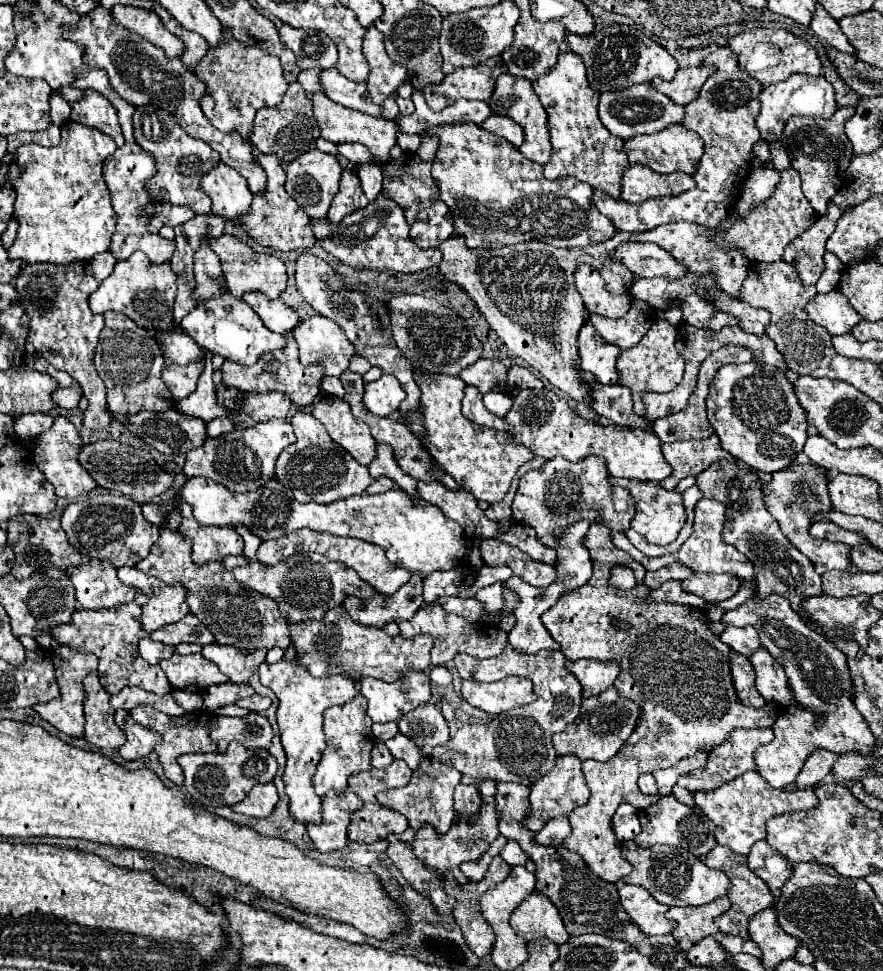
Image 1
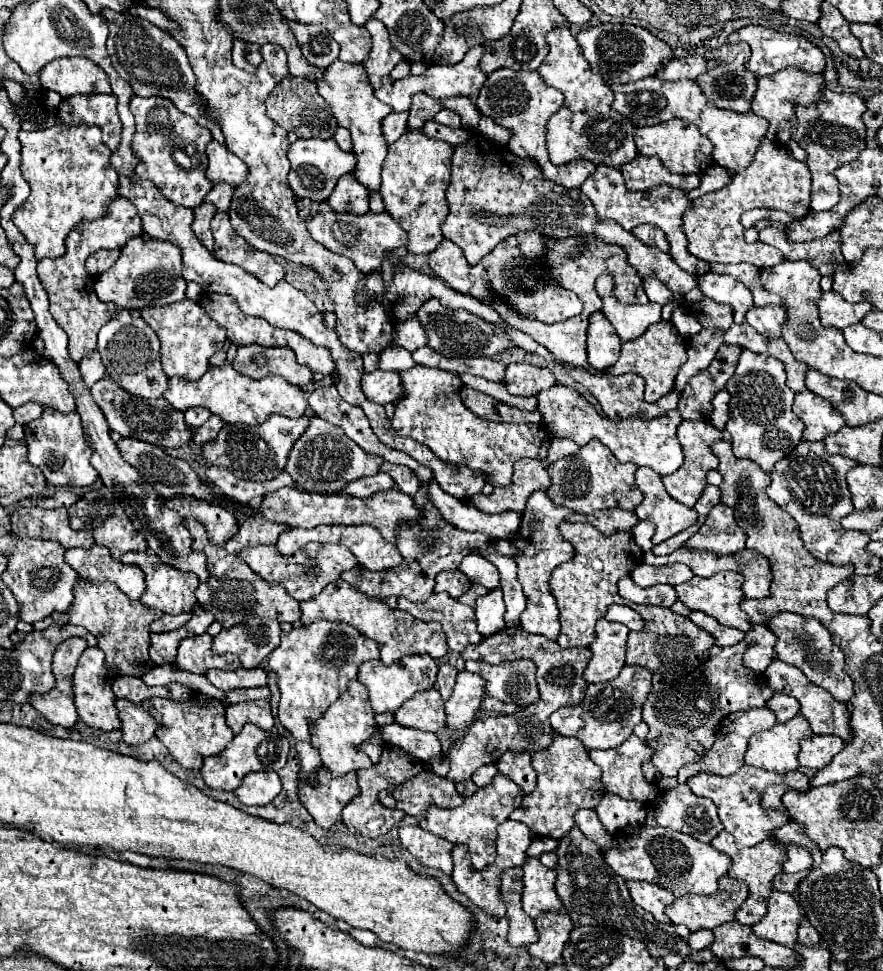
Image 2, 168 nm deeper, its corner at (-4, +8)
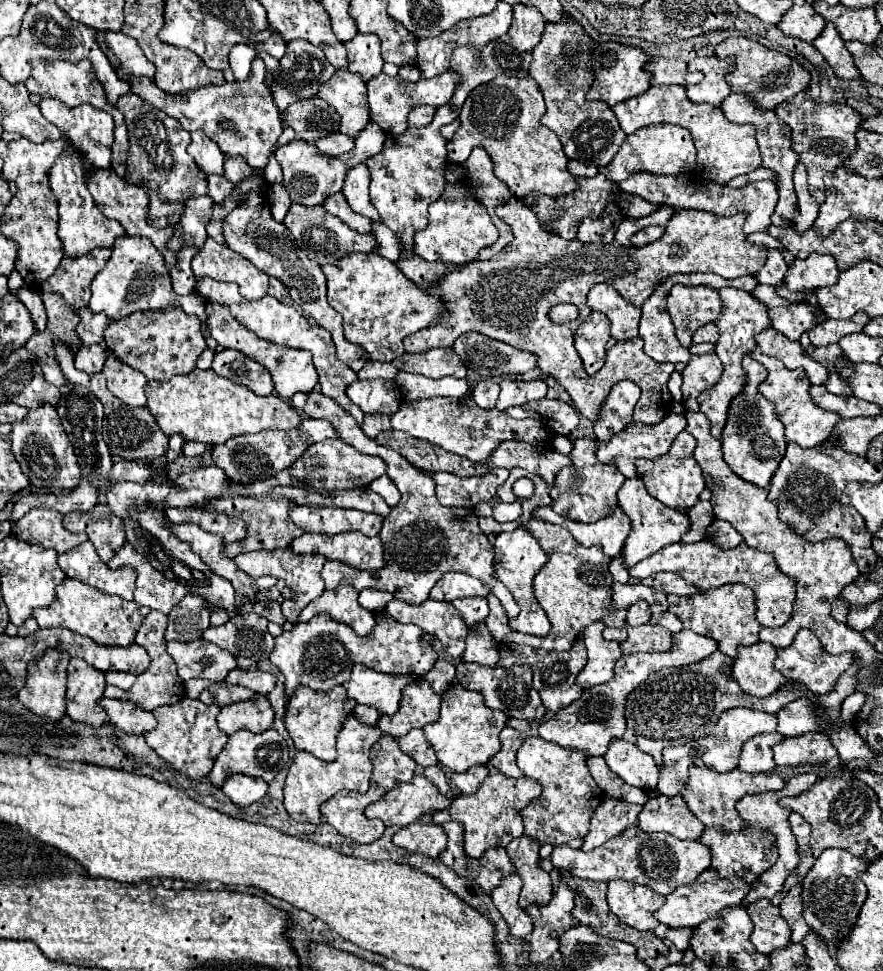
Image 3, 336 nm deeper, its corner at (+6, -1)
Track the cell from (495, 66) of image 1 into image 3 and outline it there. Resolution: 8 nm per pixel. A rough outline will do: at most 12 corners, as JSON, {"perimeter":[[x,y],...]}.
{"perimeter":[[448,70],[410,84],[380,74],[366,82],[370,120],[386,134],[408,128],[420,104],[444,106],[460,78]]}

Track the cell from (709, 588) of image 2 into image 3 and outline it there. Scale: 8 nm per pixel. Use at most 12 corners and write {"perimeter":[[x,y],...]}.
{"perimeter":[[728,584],[668,596],[684,628],[728,658],[758,642],[754,592]]}

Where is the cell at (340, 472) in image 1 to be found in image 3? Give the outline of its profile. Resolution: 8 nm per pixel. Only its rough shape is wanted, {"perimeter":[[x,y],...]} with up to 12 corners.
{"perimeter":[[342,440],[312,444],[290,474],[316,490],[368,488],[378,456]]}

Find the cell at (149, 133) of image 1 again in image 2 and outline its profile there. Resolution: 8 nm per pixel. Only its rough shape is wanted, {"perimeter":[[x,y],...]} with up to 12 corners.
{"perimeter":[[162,97],[130,101],[136,175],[202,205],[206,127]]}

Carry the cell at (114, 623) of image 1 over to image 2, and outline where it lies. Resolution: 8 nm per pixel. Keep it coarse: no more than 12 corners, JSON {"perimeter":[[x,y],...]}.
{"perimeter":[[80,579],[70,613],[114,675],[154,669],[150,623],[162,613],[116,585]]}

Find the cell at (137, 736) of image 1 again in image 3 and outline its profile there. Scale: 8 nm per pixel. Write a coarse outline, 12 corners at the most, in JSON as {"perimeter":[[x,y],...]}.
{"perimeter":[[100,698],[108,720],[128,734],[154,730],[136,702]]}

